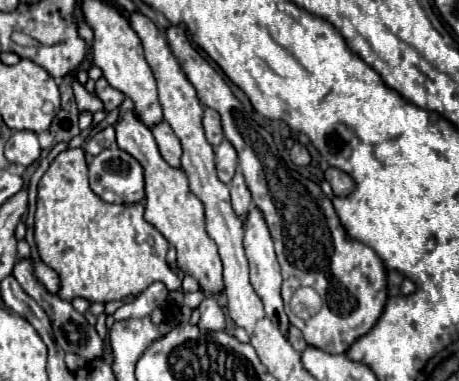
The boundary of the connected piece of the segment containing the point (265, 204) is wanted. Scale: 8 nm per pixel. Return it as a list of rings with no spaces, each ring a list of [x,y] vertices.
[[[171,24],[165,32],[171,52],[175,48],[175,58],[197,90],[197,98],[203,106],[221,114],[225,138],[237,150],[239,166],[253,202],[261,210],[275,242],[275,252],[283,274],[281,294],[285,306],[289,306],[291,294],[301,286],[315,288],[323,300],[321,312],[309,320],[289,316],[291,324],[303,332],[307,344],[329,354],[347,352],[357,338],[375,326],[387,302],[387,270],[383,260],[369,246],[347,236],[331,200],[313,180],[303,178],[281,160],[271,134],[243,110],[241,102],[233,96],[221,74],[217,74],[217,70],[191,46],[185,30]]]

